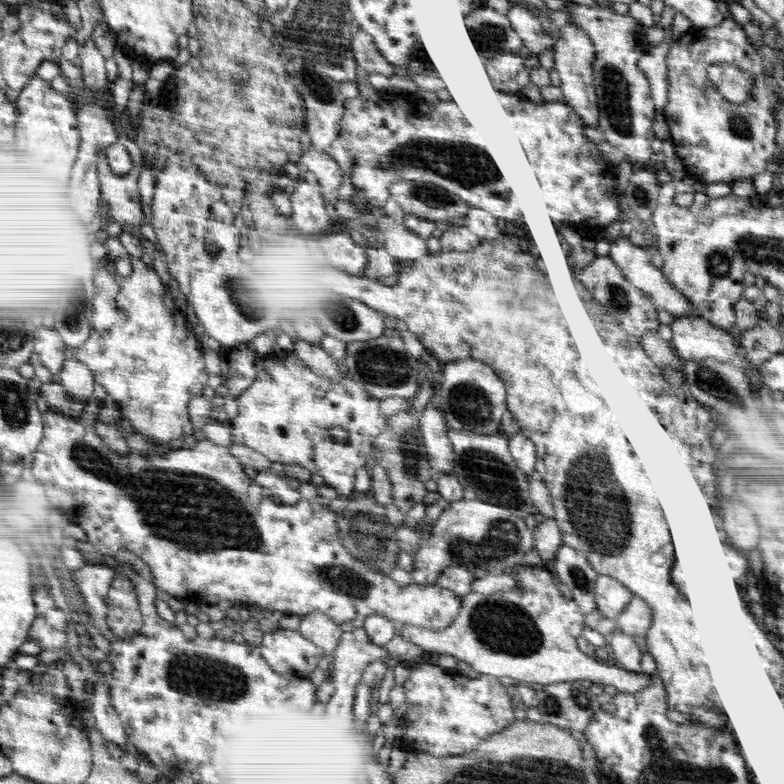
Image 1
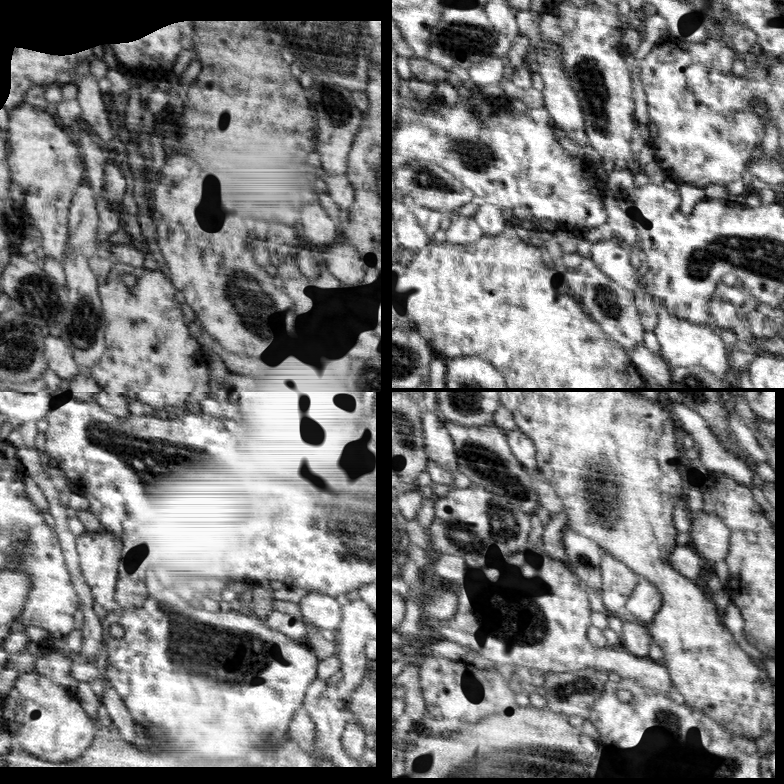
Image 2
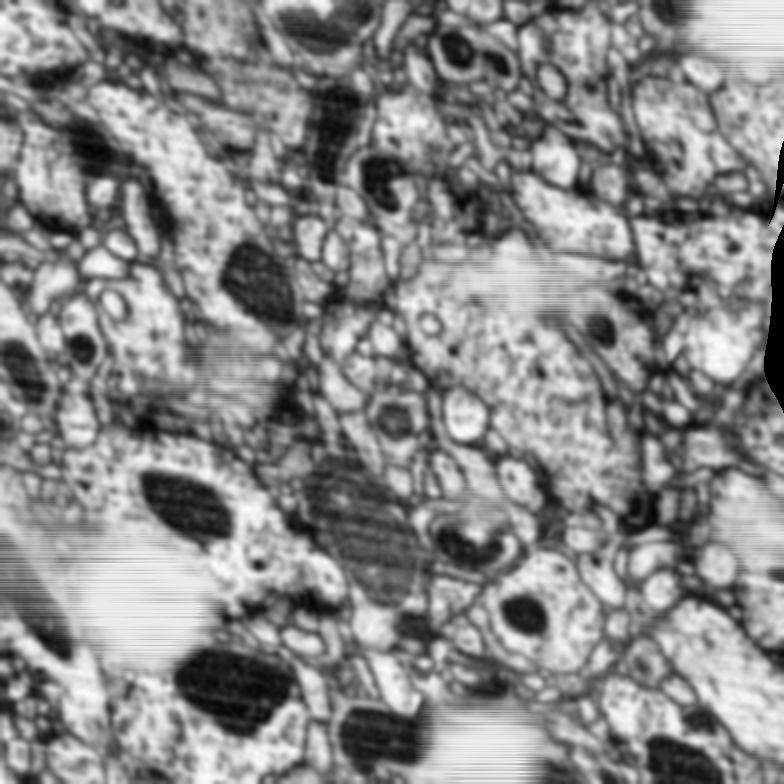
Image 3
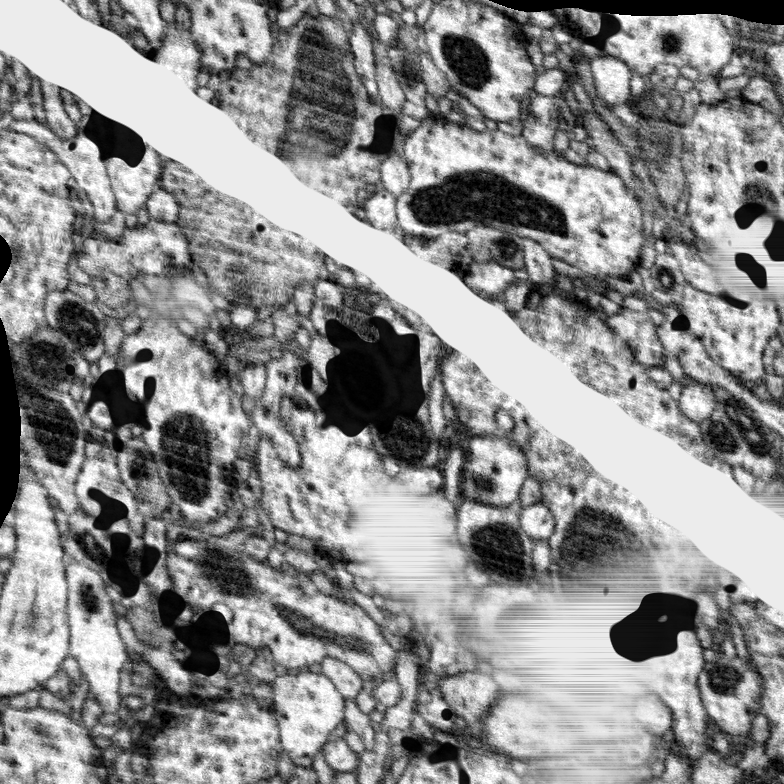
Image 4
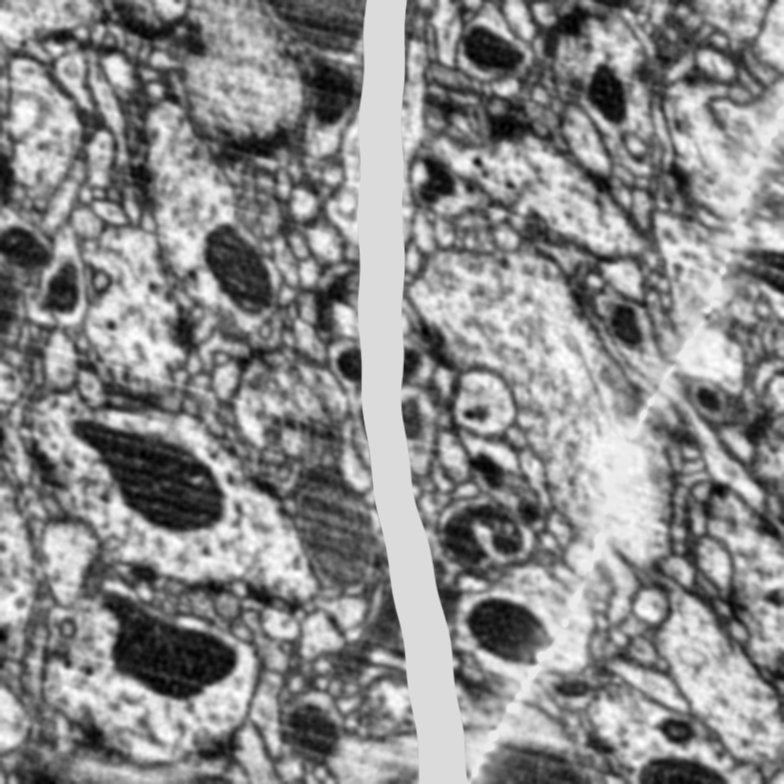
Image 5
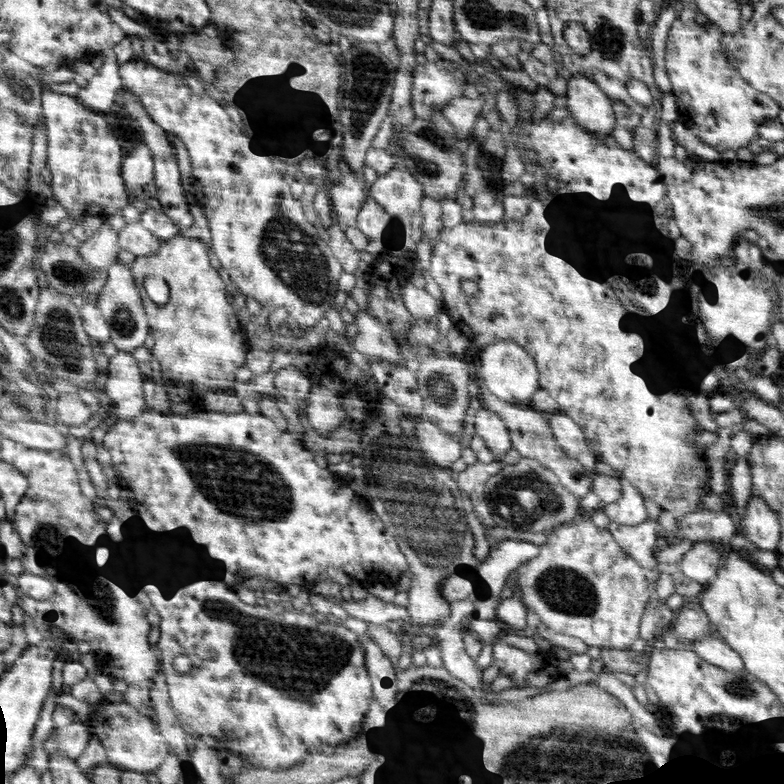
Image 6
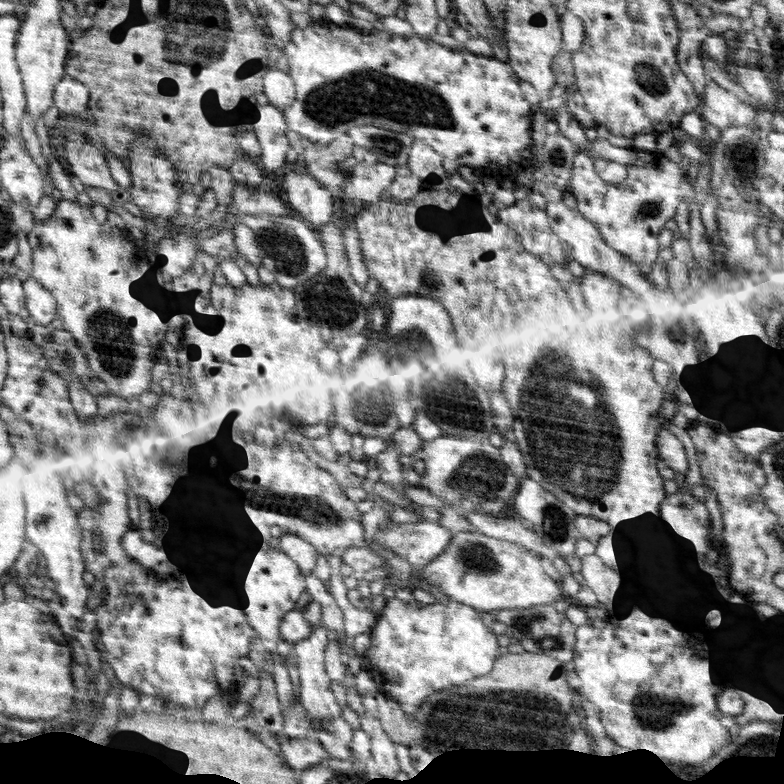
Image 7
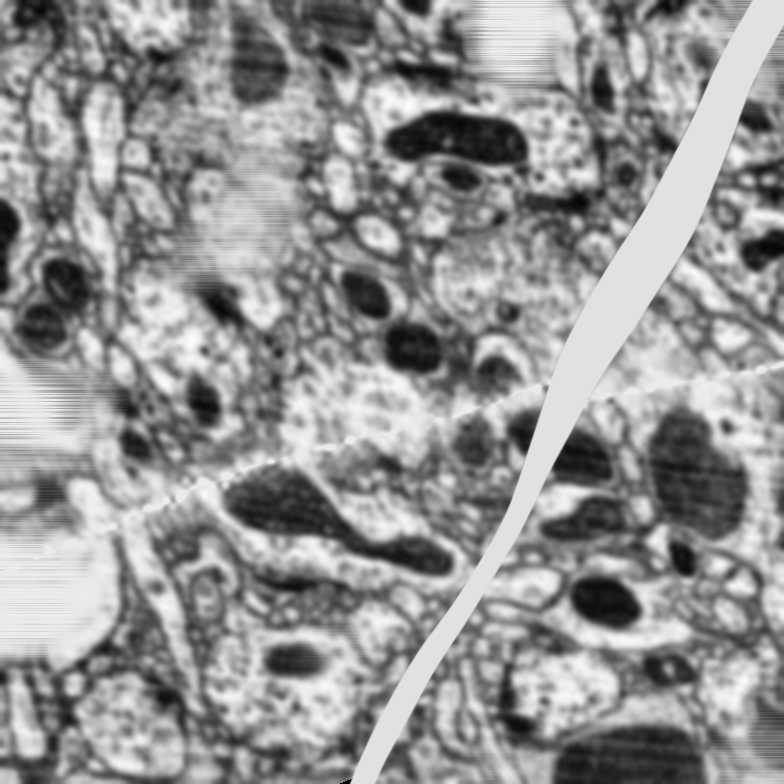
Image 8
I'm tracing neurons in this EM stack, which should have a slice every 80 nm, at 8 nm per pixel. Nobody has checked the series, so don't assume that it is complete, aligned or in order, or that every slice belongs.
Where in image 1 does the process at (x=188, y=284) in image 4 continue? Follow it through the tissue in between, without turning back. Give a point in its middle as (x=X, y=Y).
(x=122, y=193)

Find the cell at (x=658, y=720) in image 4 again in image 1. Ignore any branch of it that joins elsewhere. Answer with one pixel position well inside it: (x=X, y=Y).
(x=636, y=620)

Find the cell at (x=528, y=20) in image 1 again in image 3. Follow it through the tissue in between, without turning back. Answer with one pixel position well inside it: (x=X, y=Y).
(x=486, y=4)

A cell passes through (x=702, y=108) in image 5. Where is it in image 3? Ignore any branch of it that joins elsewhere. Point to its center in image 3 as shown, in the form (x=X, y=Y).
(x=681, y=136)

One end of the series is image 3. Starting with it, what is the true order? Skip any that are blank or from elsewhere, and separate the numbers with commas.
3, 6, 5, 2, 1, 8, 7, 4

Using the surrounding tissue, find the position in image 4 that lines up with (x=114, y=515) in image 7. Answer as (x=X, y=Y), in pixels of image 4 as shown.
(x=156, y=636)

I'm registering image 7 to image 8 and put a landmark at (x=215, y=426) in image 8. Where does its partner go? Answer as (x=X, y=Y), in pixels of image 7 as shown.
(x=122, y=371)

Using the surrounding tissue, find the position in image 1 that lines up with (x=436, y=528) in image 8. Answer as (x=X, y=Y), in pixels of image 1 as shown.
(x=362, y=550)

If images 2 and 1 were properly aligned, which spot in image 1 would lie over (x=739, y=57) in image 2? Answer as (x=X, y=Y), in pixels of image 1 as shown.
(x=761, y=53)

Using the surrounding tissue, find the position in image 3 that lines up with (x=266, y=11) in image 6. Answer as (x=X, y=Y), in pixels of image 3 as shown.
(x=242, y=38)

